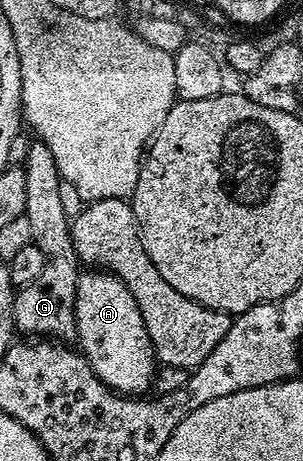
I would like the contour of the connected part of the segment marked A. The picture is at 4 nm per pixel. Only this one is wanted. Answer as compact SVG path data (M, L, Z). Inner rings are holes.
M97 268L87 269L78 275L74 315L76 342L79 342L77 345L96 376L100 376L106 386L111 386L119 394L145 395L154 380L156 359L148 340L148 328L144 328L144 316L140 316L140 308L136 308L132 292L124 288L115 274L105 273Z

